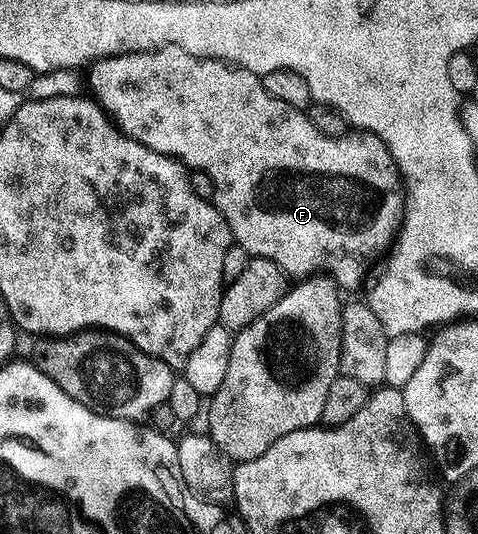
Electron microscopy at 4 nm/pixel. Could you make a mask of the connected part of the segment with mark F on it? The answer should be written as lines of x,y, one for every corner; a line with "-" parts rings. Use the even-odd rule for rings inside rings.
159,47
156,51
132,51
129,55
110,55
107,59
99,59
96,63
92,64
92,67
87,73
87,87
91,90
92,98
96,99
106,111
109,112
113,121
121,129
123,135
128,135
129,138
135,139
147,145
149,149
155,149
157,153
163,153
164,155
170,155
173,159
180,159
182,163
185,164
186,168
192,169
193,171
206,171
212,181
214,182
214,195
211,200
214,207
222,217
227,221
227,225
231,229
233,234
234,244
243,249
247,249
247,253
251,257
256,257
258,259
266,259
271,261
275,265
279,265
279,269
284,271
286,276
292,277
294,275
294,280
304,281
310,277
317,277
324,273
328,278
332,279
334,283
337,284
338,288
342,292
353,291
361,282
365,279
365,274
369,271
369,266
376,261
377,258
380,260
383,253
388,252
392,248
398,231
401,230
401,221
405,218
405,188
403,186
403,180
401,178
401,172
397,169
397,163
391,157
391,153
387,149
387,145
378,137
378,135
373,135
369,131
358,131
356,129
350,130
348,135
328,135
323,133
319,129
315,129
315,125
309,120
308,114
305,111
300,111
295,109
291,105
286,105
283,101
278,101
276,97
271,97
271,93
267,93
267,89
263,89
261,84
261,76
251,73
247,69
242,67
234,67
228,63
222,63
220,58
217,57
202,57
200,55
192,55
187,53
187,49
179,49
178,47

